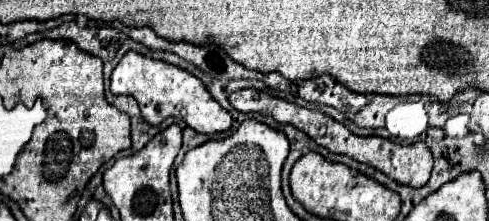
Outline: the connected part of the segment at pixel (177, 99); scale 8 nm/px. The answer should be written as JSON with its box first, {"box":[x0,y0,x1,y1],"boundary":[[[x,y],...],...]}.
{"box":[111,51,233,135],"boundary":[[[129,51],[113,69],[111,91],[115,95],[135,97],[143,119],[151,125],[159,125],[167,117],[177,117],[183,119],[197,133],[207,133],[207,135],[227,131],[233,125],[231,115],[211,97],[211,93],[207,93],[207,87],[197,77],[171,63],[149,59],[135,51]]]}

